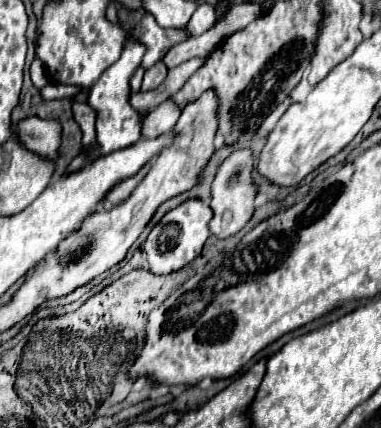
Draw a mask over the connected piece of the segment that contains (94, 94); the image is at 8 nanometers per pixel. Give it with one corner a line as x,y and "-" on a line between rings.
129,37
125,41
125,47
123,47
119,60
109,69
105,69
105,73
101,73
101,77
89,91
89,105
97,111
97,143
99,143
101,155
129,147
129,145
133,145
133,141
137,141
141,137
141,117
129,103
129,97
131,97
129,81
131,81
133,73
141,67
146,49
147,47
141,41

